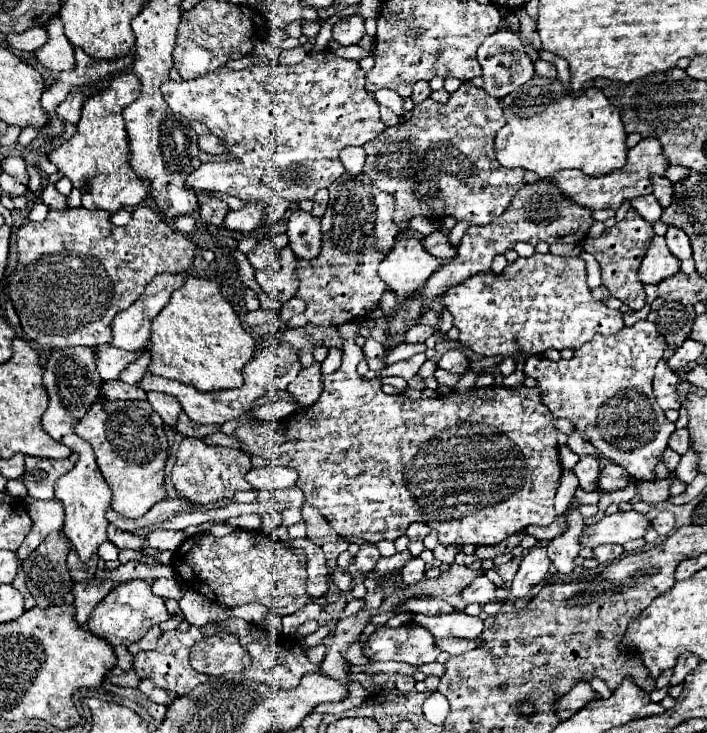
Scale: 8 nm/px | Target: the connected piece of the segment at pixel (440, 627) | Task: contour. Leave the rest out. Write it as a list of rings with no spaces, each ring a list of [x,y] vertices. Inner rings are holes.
[[[452,612],[452,614],[438,614],[438,616],[424,616],[416,614],[414,622],[424,626],[434,634],[434,638],[468,638],[474,640],[484,630],[484,620],[480,616],[468,616],[464,612]]]

